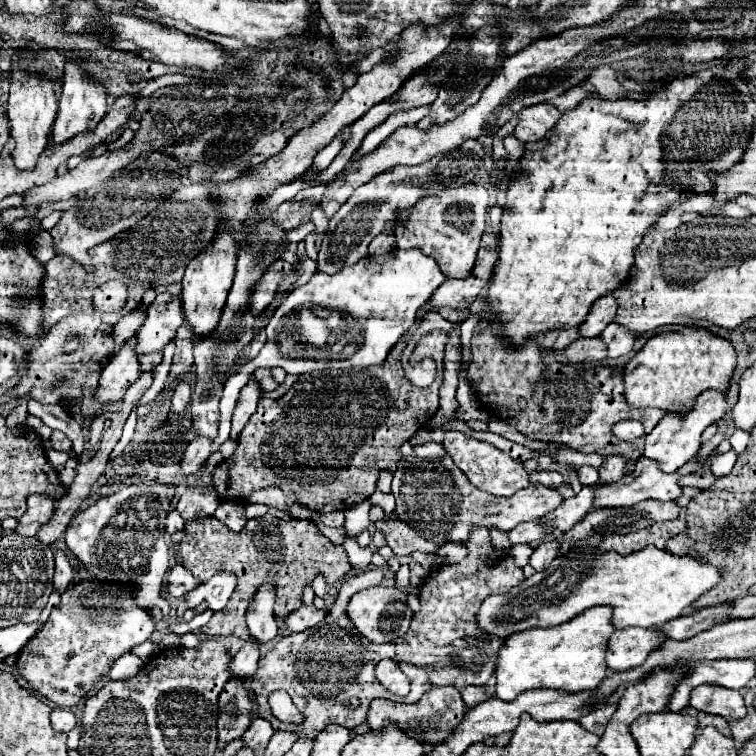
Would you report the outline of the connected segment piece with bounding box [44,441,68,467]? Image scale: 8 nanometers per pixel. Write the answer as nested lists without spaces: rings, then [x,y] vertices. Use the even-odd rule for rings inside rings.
[[[44,441],[44,447],[46,447],[46,457],[54,467],[60,467],[60,465],[64,465],[68,461],[68,453],[60,453],[60,451],[50,449],[50,441]]]

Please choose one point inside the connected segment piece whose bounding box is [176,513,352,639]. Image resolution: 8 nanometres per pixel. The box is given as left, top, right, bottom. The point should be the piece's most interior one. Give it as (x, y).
(289, 554)

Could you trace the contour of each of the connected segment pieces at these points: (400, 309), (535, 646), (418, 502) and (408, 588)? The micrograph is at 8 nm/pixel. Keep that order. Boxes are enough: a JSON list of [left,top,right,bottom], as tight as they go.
[[284,249,446,369],[496,607,614,701],[392,455,564,545],[396,565,416,595]]

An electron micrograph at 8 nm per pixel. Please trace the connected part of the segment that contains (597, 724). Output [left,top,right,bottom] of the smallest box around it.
[578,705,616,735]

